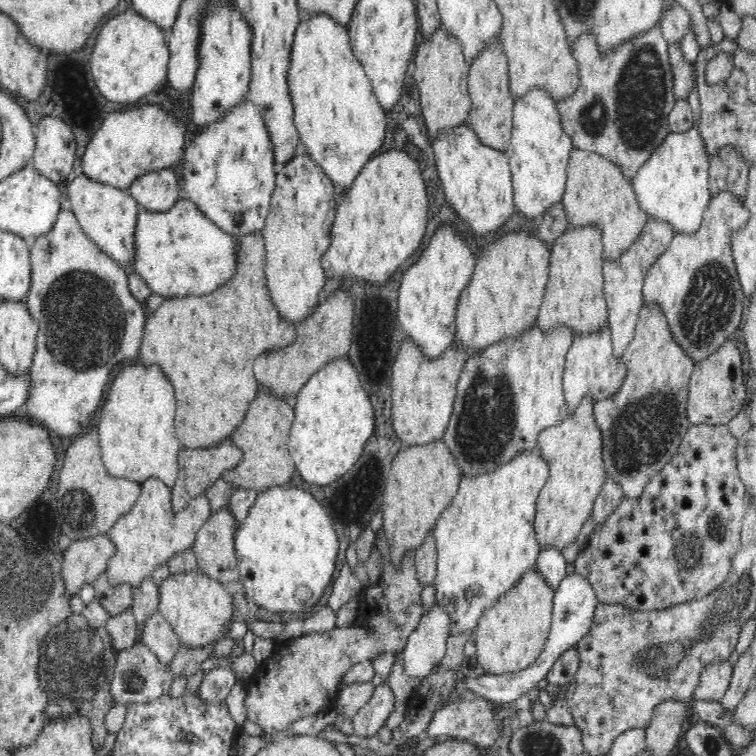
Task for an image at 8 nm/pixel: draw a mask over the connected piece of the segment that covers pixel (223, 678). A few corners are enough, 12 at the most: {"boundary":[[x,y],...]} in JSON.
{"boundary":[[226,665],[203,676],[198,698],[222,702],[239,680]]}

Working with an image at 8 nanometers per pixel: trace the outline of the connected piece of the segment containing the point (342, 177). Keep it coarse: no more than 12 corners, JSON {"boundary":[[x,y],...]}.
{"boundary":[[302,13],[286,80],[301,147],[336,188],[386,112],[346,26]]}

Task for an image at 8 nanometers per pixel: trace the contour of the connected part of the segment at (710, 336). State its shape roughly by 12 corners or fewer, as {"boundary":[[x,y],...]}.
{"boundary":[[711,194],[643,282],[694,364],[739,334],[731,235],[749,210]]}

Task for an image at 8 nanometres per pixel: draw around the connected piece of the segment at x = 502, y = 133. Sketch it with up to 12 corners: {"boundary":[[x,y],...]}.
{"boundary":[[498,36],[470,62],[469,126],[506,151],[513,126]]}

